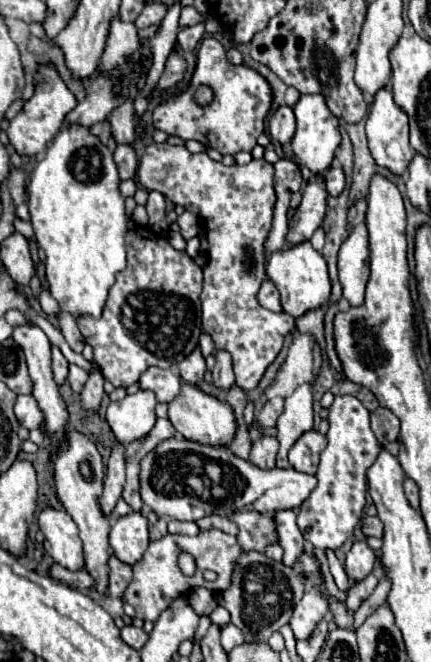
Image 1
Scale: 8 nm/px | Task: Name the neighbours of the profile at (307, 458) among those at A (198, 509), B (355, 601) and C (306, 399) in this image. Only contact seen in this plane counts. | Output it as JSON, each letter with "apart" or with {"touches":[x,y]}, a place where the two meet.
{"A":{"touches":[302,471]},"B":"apart","C":{"touches":[293,445]}}

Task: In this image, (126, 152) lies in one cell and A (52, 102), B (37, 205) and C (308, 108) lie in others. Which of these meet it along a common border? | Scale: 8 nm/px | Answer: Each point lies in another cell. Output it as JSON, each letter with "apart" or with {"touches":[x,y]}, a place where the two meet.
{"A":"apart","B":{"touches":[116,167]},"C":"apart"}

